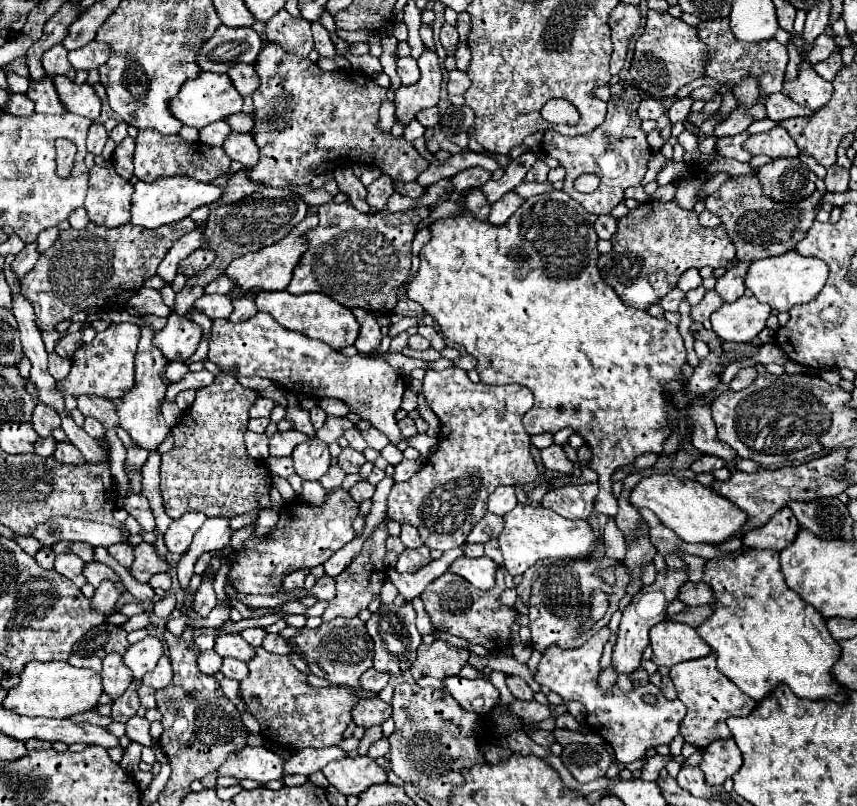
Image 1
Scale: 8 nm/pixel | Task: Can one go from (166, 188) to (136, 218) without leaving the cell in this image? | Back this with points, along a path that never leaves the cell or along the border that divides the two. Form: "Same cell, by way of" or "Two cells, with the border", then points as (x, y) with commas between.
Same cell, by way of (146, 204)

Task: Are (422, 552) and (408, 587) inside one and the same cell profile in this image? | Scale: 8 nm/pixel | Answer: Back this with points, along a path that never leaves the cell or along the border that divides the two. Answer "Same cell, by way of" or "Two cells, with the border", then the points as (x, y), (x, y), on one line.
Two cells, with the border (395, 569), (399, 571), (399, 573), (414, 573), (415, 571), (418, 571), (419, 569), (425, 567), (425, 565), (428, 565), (432, 560)

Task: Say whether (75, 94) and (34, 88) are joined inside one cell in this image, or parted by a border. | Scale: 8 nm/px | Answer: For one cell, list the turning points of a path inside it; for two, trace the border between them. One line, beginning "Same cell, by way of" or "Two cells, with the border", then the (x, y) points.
Two cells, with the border (53, 78), (54, 86), (56, 87), (57, 93), (59, 94), (59, 99), (61, 100), (61, 103), (65, 106), (66, 112)

